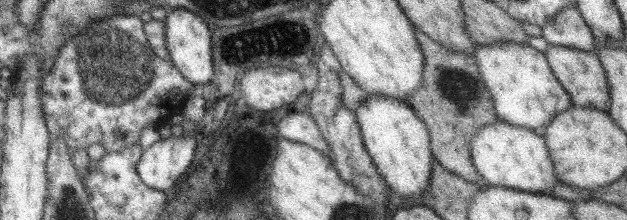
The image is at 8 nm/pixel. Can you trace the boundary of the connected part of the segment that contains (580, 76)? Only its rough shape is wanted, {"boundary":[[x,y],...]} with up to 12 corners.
{"boundary":[[548,45],[544,56],[572,105],[608,113],[595,53]]}

